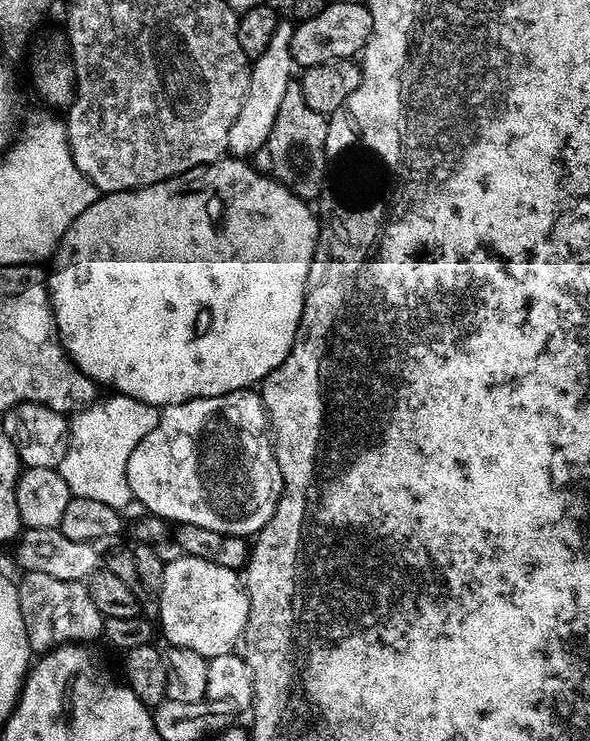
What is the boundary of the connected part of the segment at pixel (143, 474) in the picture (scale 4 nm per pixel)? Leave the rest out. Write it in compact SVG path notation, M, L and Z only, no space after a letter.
M256 390L231 392L221 396L211 396L210 398L194 398L181 404L163 405L157 425L138 442L138 446L130 454L125 476L128 479L135 503L140 503L144 507L141 509L147 510L151 515L160 516L162 519L175 522L176 524L206 526L206 530L218 530L222 534L234 534L235 536L243 536L245 538L255 537L257 532L261 532L264 529L266 522L270 522L270 518L278 506L280 495L284 489L280 467L276 461L274 440L270 435L268 412L264 409L261 393Z

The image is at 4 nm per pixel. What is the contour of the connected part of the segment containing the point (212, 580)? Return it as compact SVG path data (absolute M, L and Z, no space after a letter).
M183 556L178 558L178 562L170 562L164 566L164 577L162 578L162 590L158 594L158 600L160 600L160 624L158 620L158 628L164 631L164 636L168 639L167 643L173 648L185 648L186 650L194 650L194 654L202 654L205 658L211 658L217 656L218 654L226 654L227 652L233 651L241 643L242 637L244 635L244 627L248 625L248 590L244 587L241 577L238 575L237 569L227 568L226 566L214 566L214 562L206 562L206 558L194 558L193 556Z

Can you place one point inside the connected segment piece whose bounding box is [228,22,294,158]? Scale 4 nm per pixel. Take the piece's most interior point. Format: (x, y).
(272, 71)

